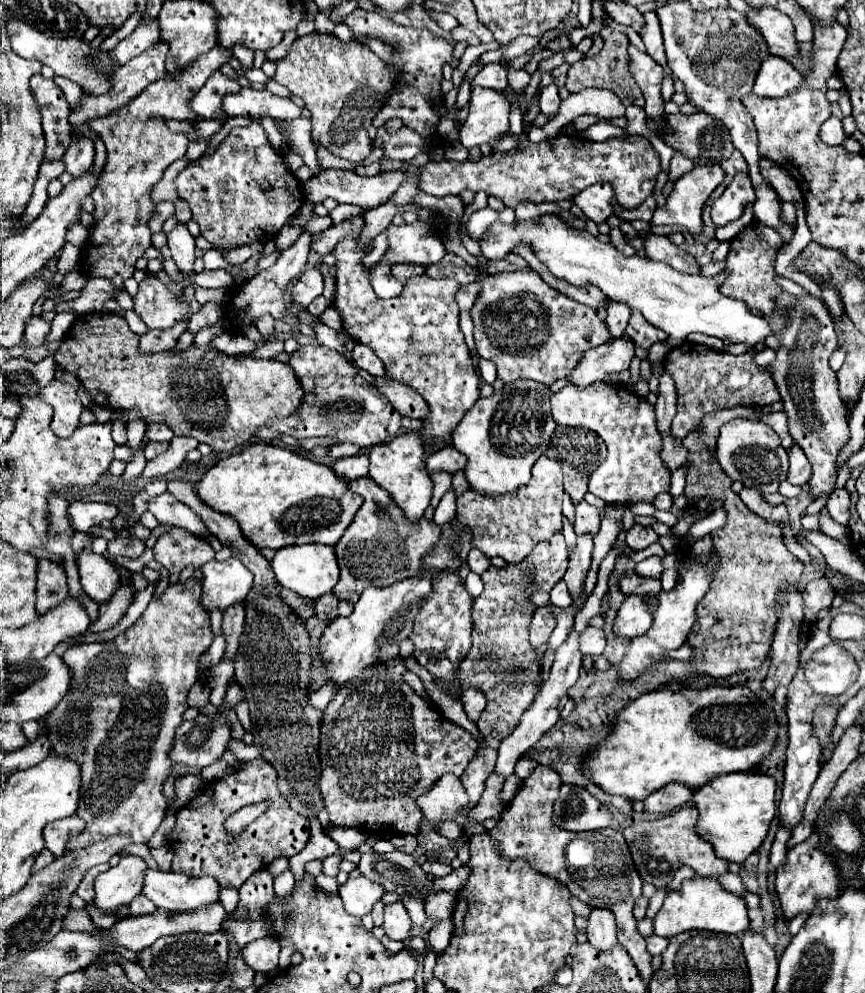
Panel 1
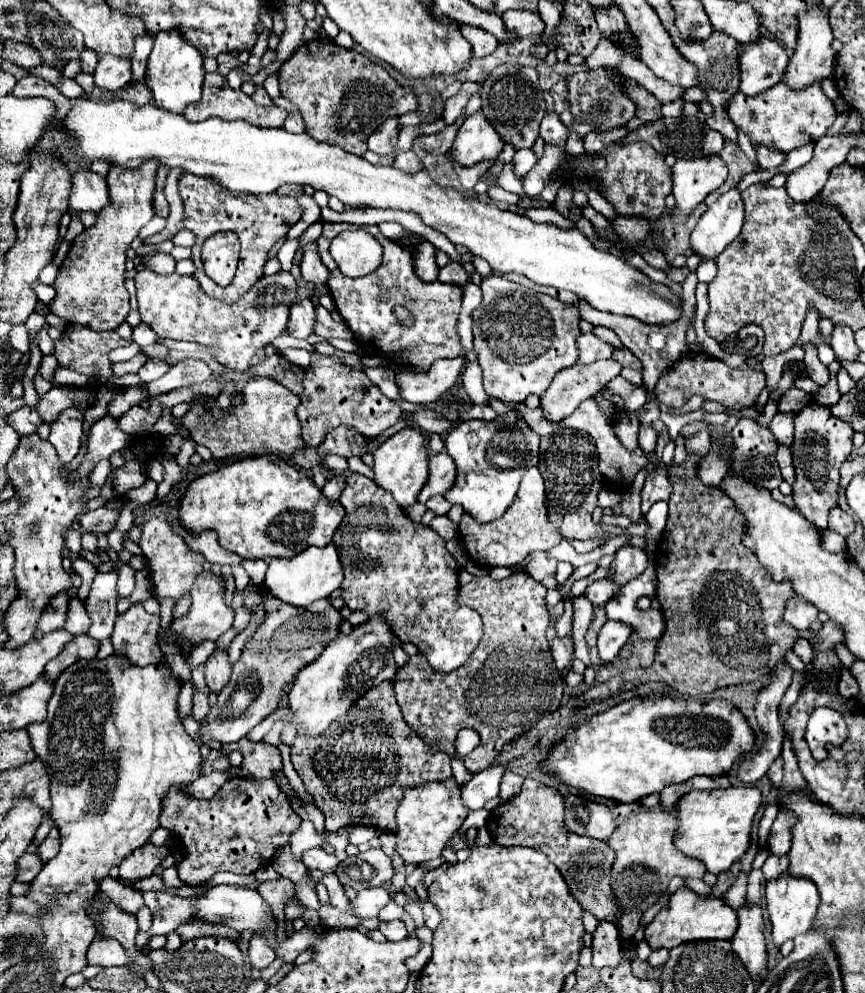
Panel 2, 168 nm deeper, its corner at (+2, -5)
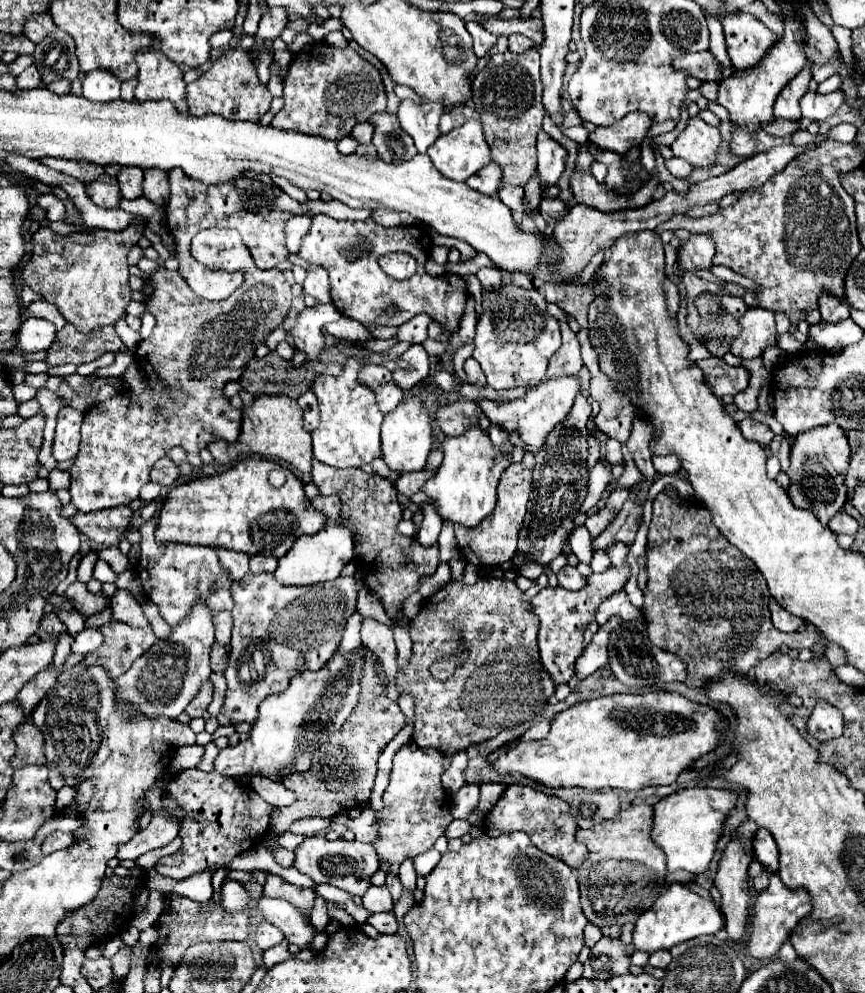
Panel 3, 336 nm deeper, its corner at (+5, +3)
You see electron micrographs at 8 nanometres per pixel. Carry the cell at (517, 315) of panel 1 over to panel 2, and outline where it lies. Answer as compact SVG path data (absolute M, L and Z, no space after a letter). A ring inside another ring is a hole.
M489 275L481 283L483 301L473 311L473 337L479 365L483 369L483 385L489 397L497 397L503 403L523 403L527 395L543 395L549 389L555 373L577 361L577 339L581 335L581 315L577 307L567 305L549 295L537 293L519 283L507 281L501 275Z

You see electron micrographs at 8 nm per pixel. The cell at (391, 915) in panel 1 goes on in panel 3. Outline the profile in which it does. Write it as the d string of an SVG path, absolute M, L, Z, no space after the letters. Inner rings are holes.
M374 913L366 919L366 923L372 925L378 933L386 933L386 935L396 933L396 929L398 929L398 921L396 921L394 913Z

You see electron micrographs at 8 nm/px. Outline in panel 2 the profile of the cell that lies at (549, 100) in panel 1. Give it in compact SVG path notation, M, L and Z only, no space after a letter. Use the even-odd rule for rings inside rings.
M555 111L545 113L545 119L541 121L541 137L545 139L545 143L553 143L559 147L565 145L569 137L569 129L563 125L563 121Z

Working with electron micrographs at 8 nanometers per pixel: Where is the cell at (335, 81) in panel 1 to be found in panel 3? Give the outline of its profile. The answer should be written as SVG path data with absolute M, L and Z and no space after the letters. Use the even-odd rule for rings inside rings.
M314 43L296 53L284 79L284 107L270 121L272 127L306 131L324 139L348 137L352 127L364 123L372 113L386 109L382 77L374 65L362 59L354 49L336 49L326 43ZM338 127L338 137L330 137Z

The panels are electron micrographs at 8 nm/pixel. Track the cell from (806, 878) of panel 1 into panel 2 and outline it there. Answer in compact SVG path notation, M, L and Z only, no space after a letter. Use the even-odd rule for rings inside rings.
M785 871L777 879L767 881L767 911L771 917L771 925L773 925L775 945L781 945L783 941L795 939L797 935L809 931L813 925L813 919L817 915L819 903L821 903L821 899L819 899L817 887L811 879L797 879L793 875L789 875L789 871Z

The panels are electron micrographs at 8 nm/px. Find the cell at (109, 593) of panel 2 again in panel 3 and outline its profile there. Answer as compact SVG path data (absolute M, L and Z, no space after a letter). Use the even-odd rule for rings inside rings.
M84 629L76 635L76 639L72 643L72 653L88 655L88 653L96 651L100 645L102 645L102 633L98 629Z

